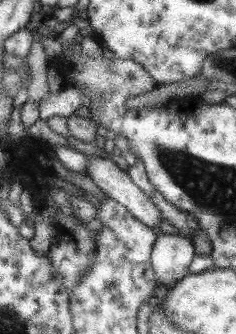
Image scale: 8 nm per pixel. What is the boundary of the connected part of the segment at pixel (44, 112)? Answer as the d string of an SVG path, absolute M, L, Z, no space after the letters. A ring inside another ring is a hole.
M67 86L60 93L48 93L48 96L38 104L38 119L46 120L53 115L67 118L78 107L84 107L85 101L85 89L74 86Z

